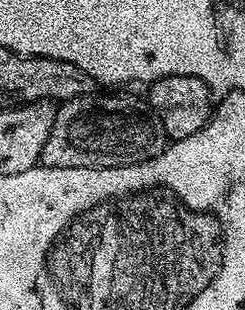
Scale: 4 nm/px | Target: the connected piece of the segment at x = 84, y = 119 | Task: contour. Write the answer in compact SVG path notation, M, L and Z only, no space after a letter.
M97 91L85 97L73 98L58 105L56 123L52 123L52 135L44 143L41 164L48 167L92 167L107 169L121 165L135 165L160 155L168 144L164 123L154 114L145 100L133 97L130 91Z

